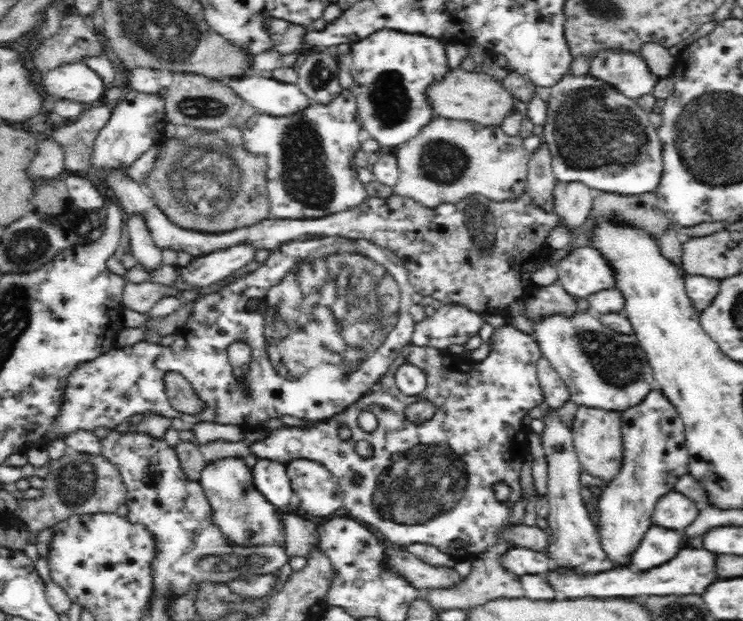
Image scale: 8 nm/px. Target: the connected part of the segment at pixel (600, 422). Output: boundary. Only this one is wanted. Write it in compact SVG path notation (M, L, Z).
M577 405L569 426L573 445L583 470L602 479L612 480L622 464L622 439L618 411L606 411Z

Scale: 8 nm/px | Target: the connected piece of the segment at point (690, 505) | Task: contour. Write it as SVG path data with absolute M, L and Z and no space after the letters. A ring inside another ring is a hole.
M677 491L668 492L657 502L652 523L671 529L686 528L694 522L701 507L695 500Z

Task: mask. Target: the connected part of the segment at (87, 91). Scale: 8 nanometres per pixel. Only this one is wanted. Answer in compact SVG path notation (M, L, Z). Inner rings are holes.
M84 60L64 63L44 76L42 90L58 100L79 102L87 106L104 99L108 88L100 73Z

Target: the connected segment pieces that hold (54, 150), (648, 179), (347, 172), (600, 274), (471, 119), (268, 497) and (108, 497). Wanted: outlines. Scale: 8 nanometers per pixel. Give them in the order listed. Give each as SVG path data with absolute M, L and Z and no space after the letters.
M46 136L44 142L39 143L34 163L30 166L34 178L39 181L60 176L66 170L66 149L54 136Z
M570 68L561 79L545 88L546 120L542 125L545 146L552 157L552 172L558 181L576 181L615 195L653 192L662 170L662 145L647 112L608 81L590 72L574 74Z
M342 89L332 100L325 103L308 102L305 107L293 113L274 116L264 112L252 113L242 123L242 144L247 155L262 159L266 174L267 200L270 214L280 220L308 220L350 210L365 203L369 196L362 180L356 173L354 160L364 141L362 121L358 118L356 95L349 89Z
M587 246L572 249L561 258L557 274L556 282L576 298L585 298L589 292L615 286L606 261Z
M466 70L446 72L440 80L427 84L422 96L425 106L434 116L479 125L500 125L510 108L518 105L492 76Z
M258 459L250 471L254 487L267 503L274 507L290 507L293 490L284 463Z
M65 454L51 461L50 472L44 478L44 496L34 500L19 500L12 513L32 529L40 532L72 515L114 513L127 497L126 486L119 470L104 456Z

